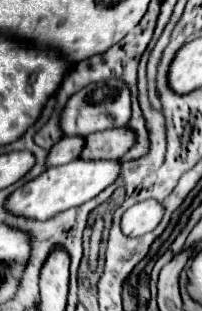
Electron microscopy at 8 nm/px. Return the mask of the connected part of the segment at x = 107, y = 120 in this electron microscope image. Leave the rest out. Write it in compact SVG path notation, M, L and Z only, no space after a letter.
M105 80L97 84L89 84L83 90L75 92L59 118L59 126L63 136L87 136L99 130L109 130L109 128L121 128L127 124L131 118L131 102L129 102L129 88L121 80Z

